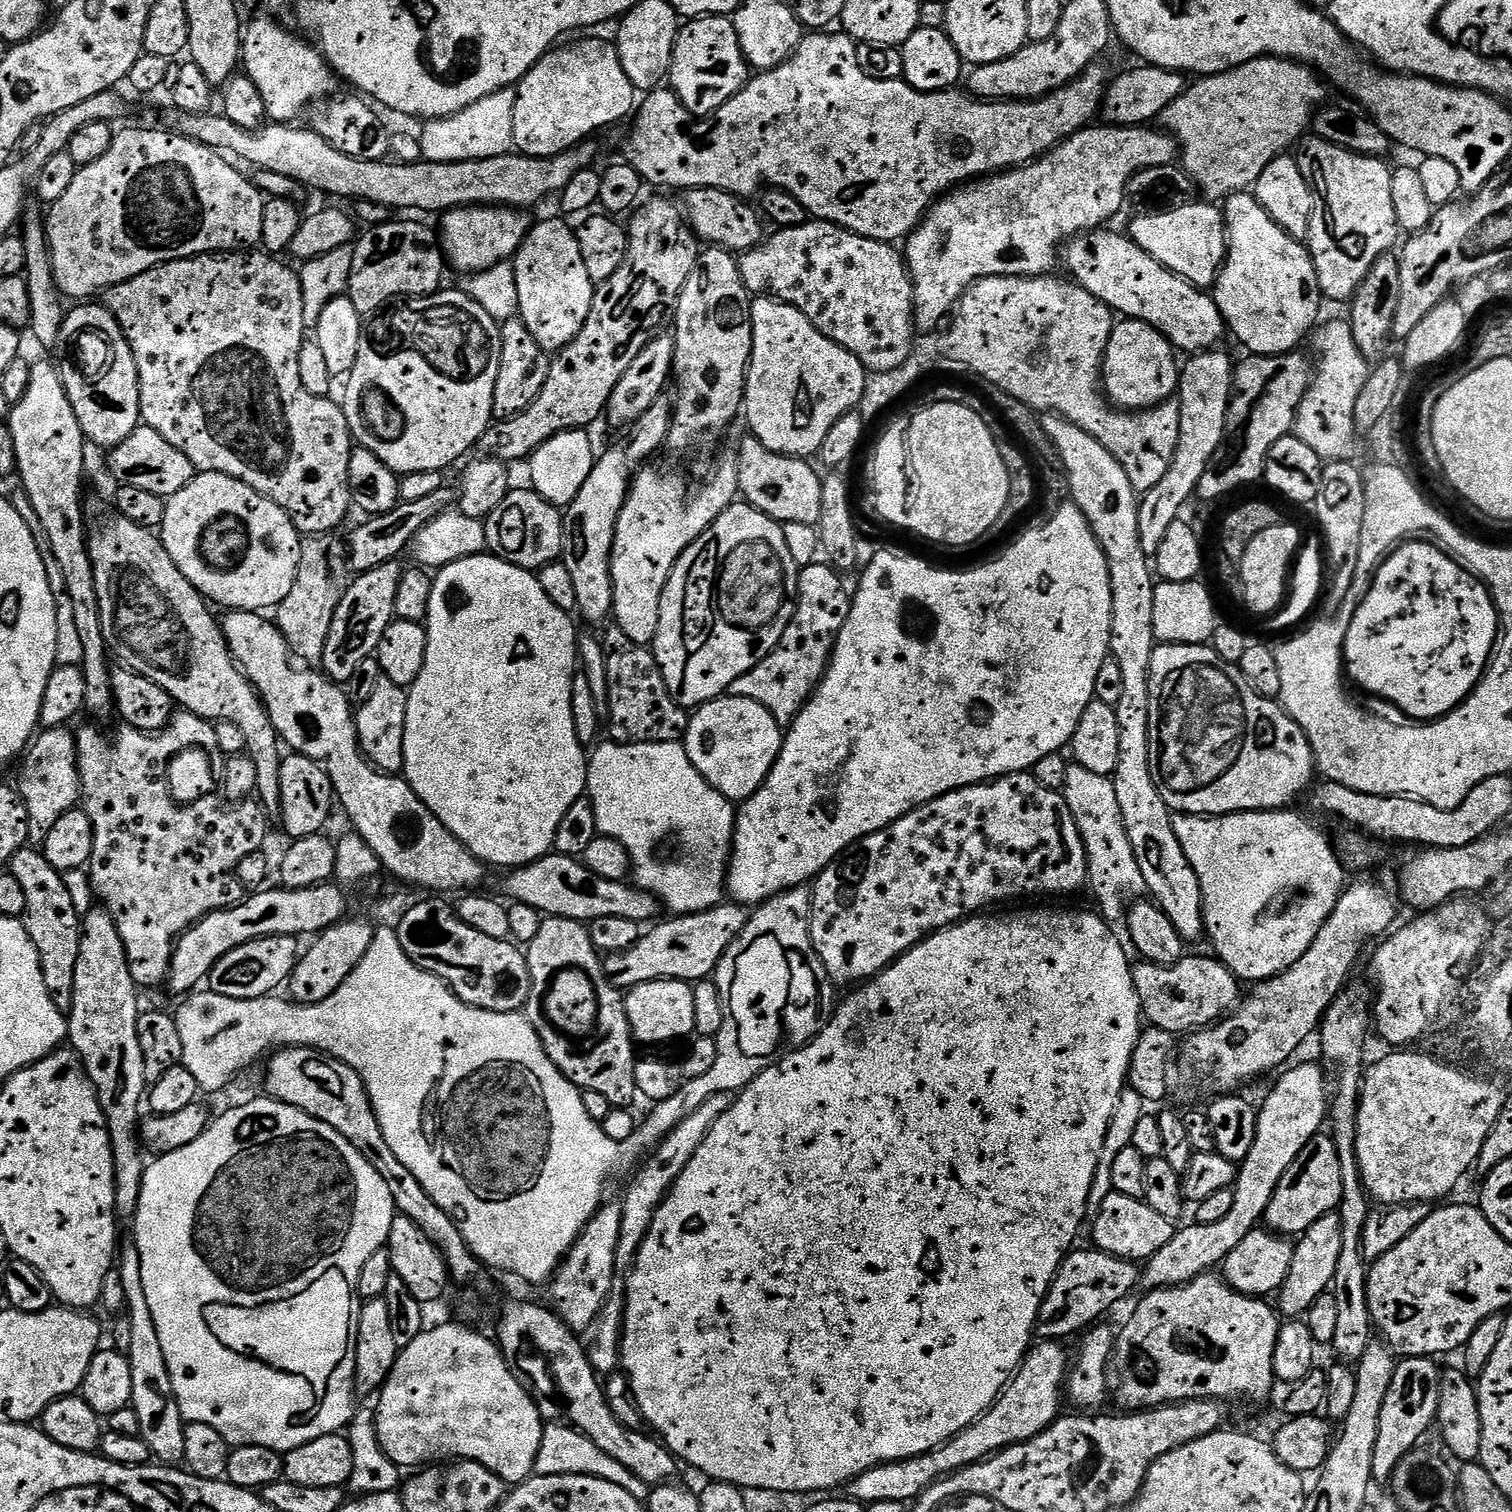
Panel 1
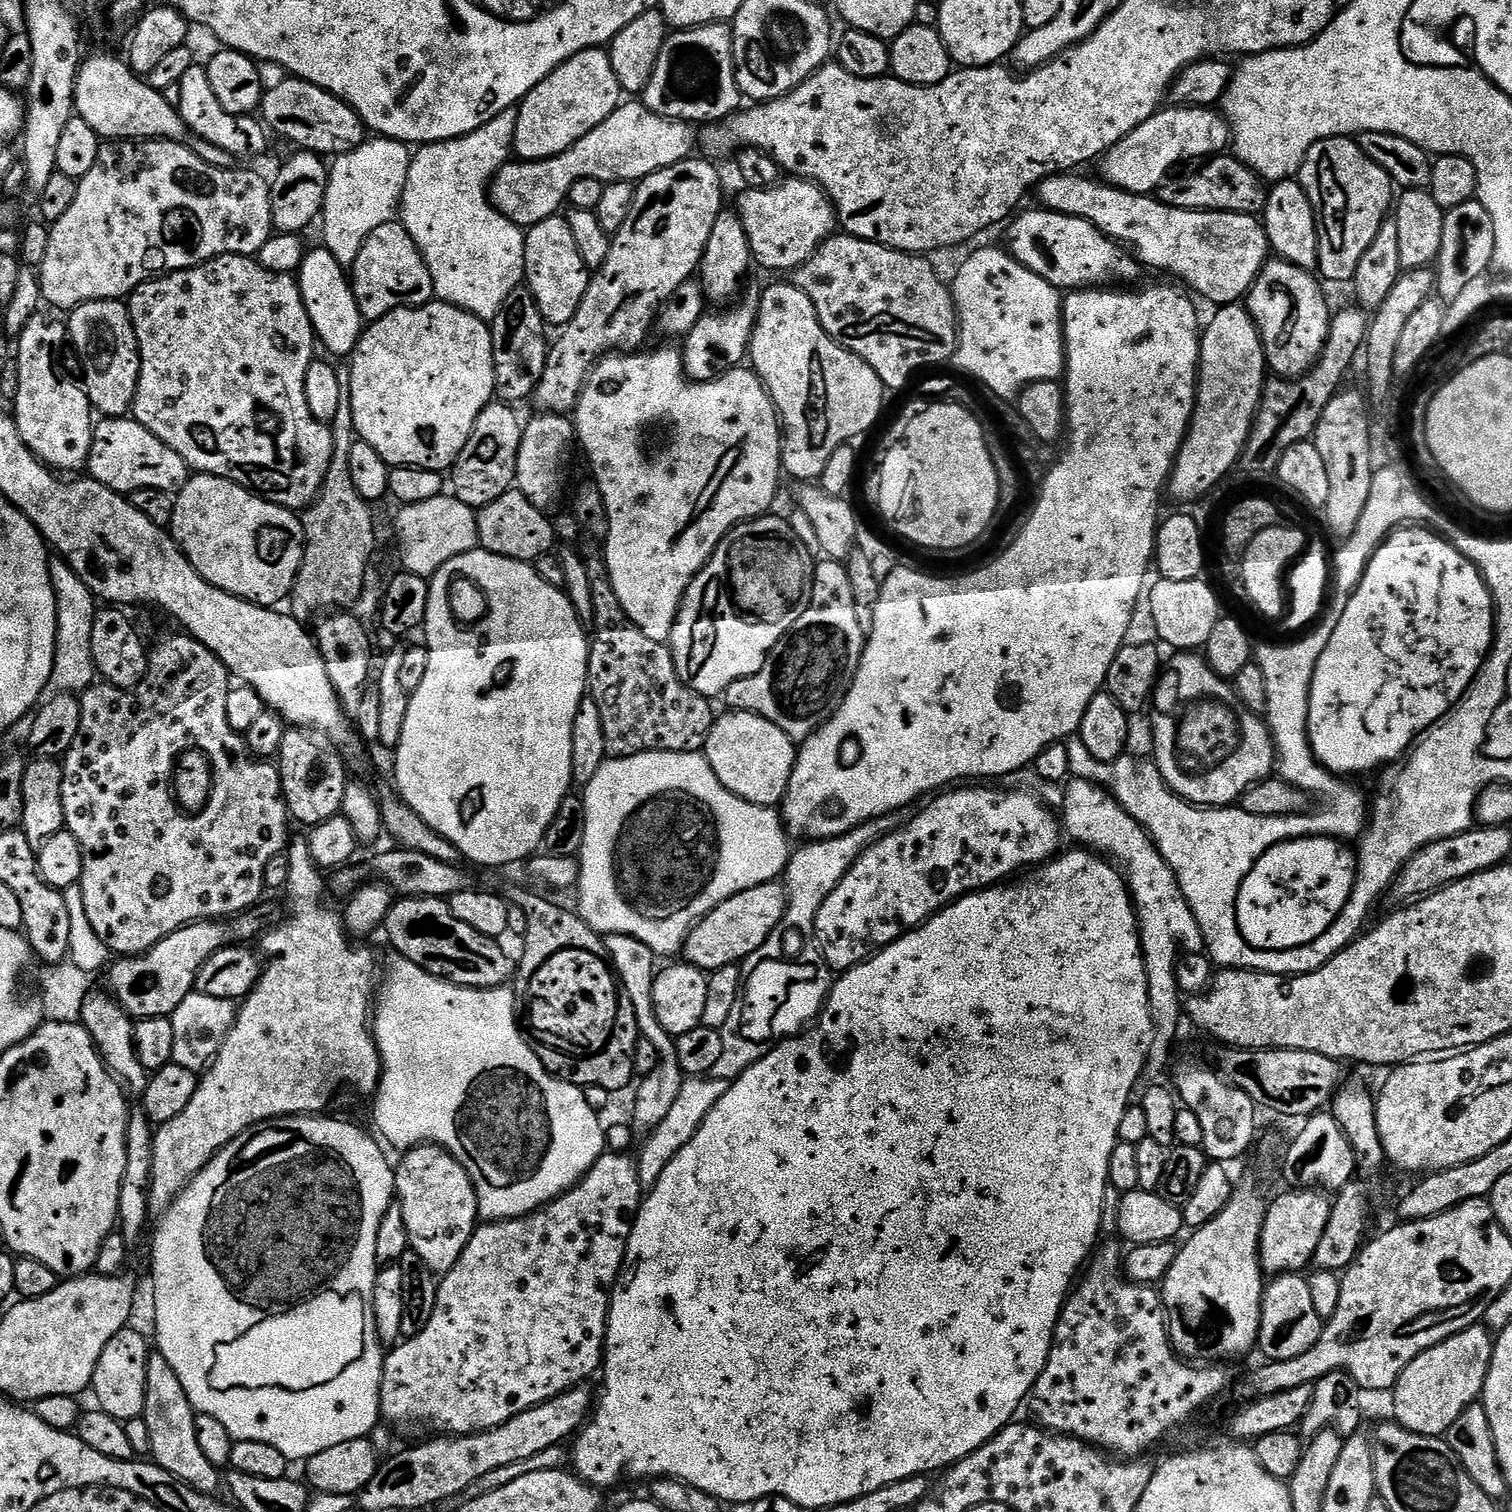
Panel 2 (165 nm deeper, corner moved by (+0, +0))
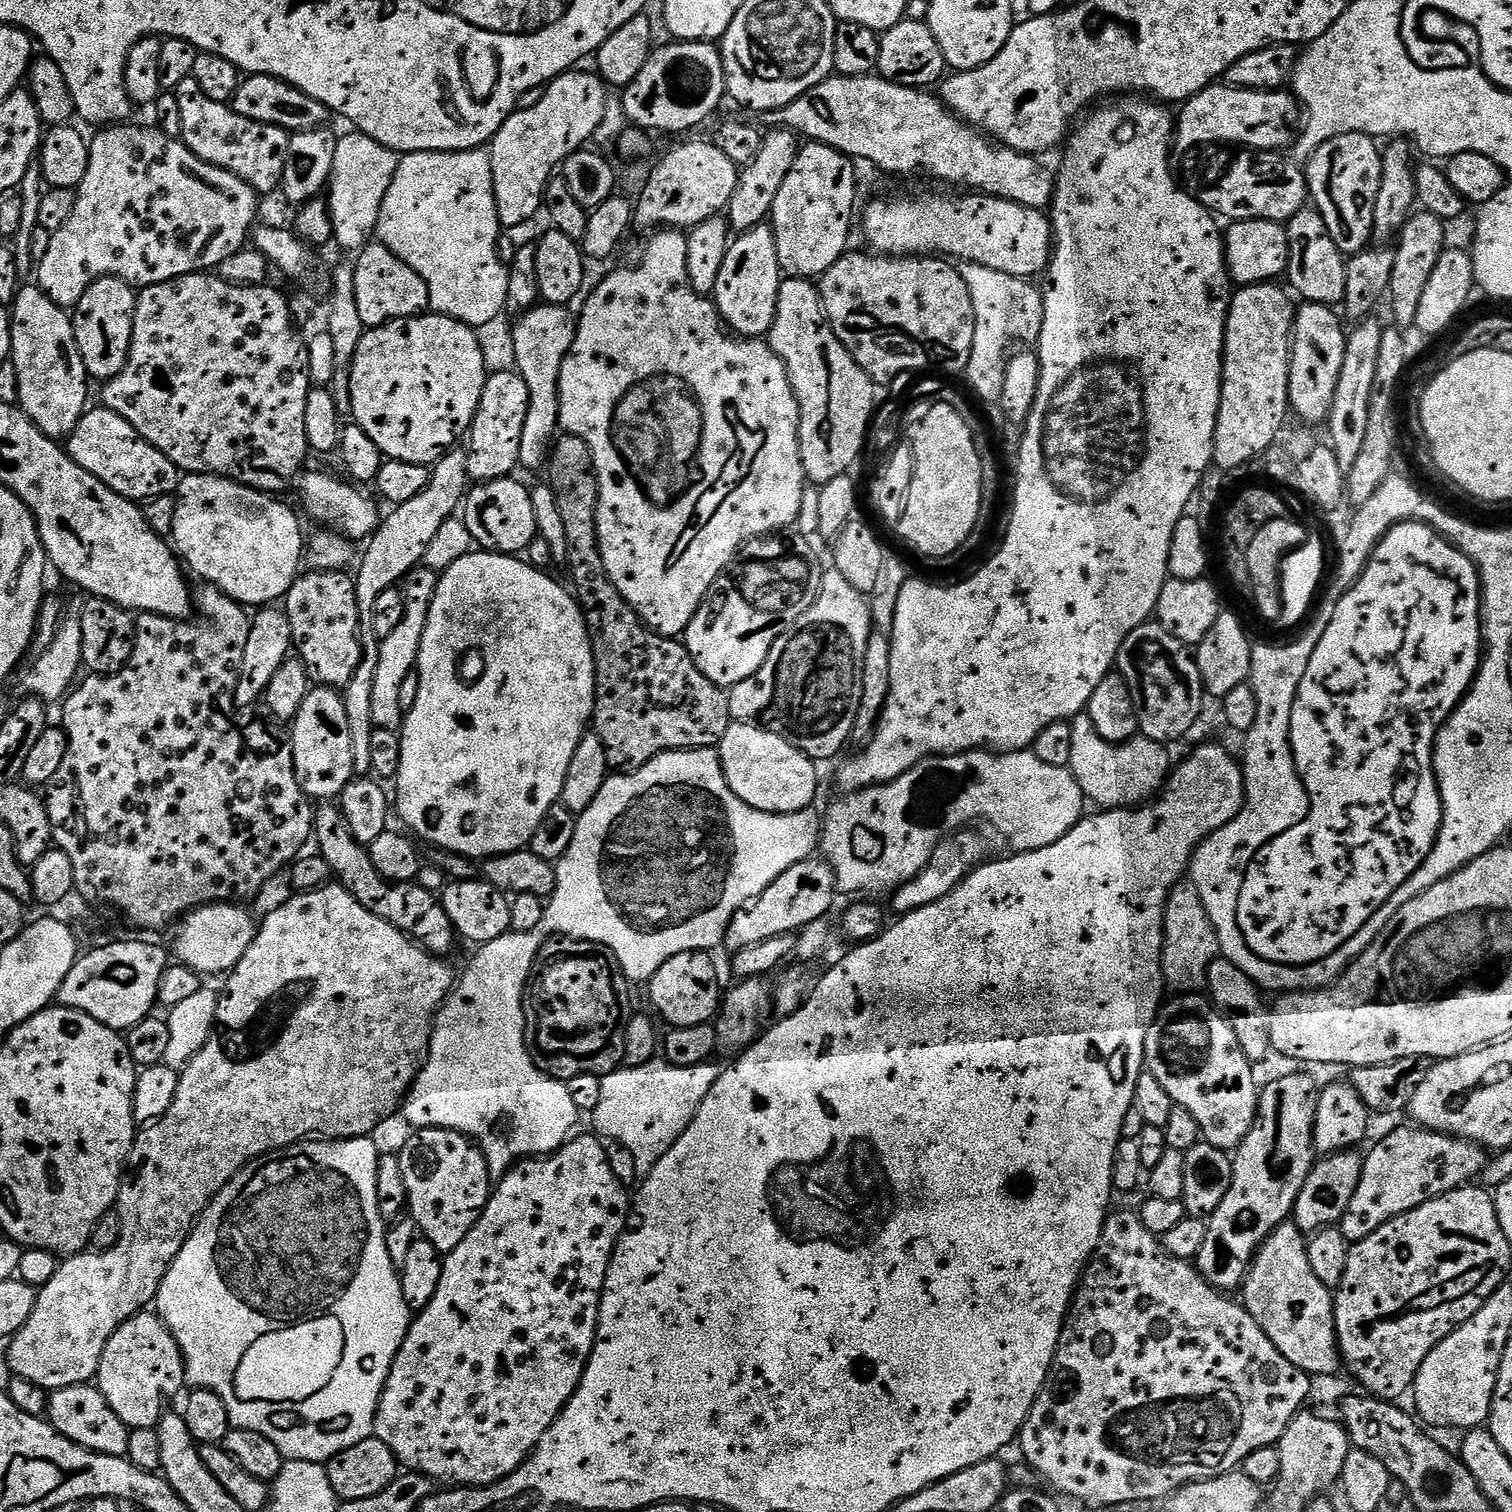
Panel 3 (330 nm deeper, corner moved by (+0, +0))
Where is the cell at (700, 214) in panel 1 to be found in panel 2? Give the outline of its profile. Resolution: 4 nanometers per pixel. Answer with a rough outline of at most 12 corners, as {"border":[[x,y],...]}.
{"border":[[811,180],[744,188],[753,261],[800,267],[837,231]]}

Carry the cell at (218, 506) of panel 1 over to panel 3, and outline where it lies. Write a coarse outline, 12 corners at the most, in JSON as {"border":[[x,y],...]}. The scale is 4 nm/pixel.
{"border":[[185,475],[170,540],[245,606],[285,599],[299,518],[267,492]]}

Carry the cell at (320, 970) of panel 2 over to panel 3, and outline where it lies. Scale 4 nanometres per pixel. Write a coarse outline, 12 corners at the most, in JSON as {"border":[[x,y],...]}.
{"border":[[329,882],[259,921],[12,1376],[96,1379],[251,1160],[397,1115],[447,959]]}

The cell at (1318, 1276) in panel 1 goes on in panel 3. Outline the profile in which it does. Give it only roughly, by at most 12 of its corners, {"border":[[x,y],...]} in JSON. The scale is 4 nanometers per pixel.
{"border":[[1396,1128],[1363,1157],[1349,1245],[1483,1173],[1473,1140]]}

